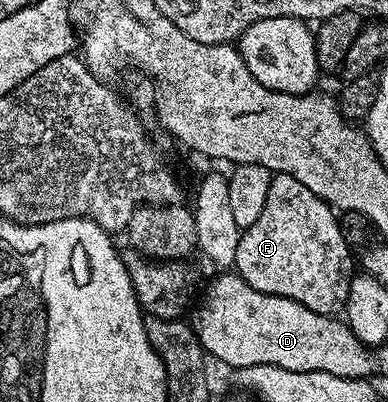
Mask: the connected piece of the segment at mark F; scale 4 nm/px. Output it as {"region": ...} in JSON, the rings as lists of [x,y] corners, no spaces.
{"region":[[[278,172],[270,182],[270,194],[266,194],[266,206],[262,206],[262,214],[258,214],[254,226],[241,231],[234,271],[262,294],[290,298],[323,316],[336,316],[343,313],[350,294],[350,282],[354,275],[354,256],[351,254],[350,245],[342,234],[340,221],[333,208],[318,198],[318,194],[306,190],[298,178]]]}

